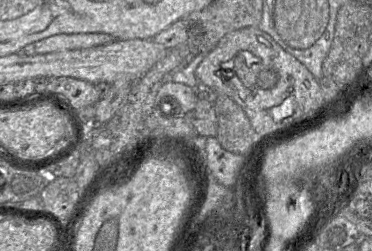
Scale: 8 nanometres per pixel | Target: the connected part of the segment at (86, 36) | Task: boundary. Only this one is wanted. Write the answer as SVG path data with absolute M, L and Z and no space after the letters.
M72 33L56 34L35 42L36 54L45 54L63 50L89 48L114 41L114 37L106 33Z

